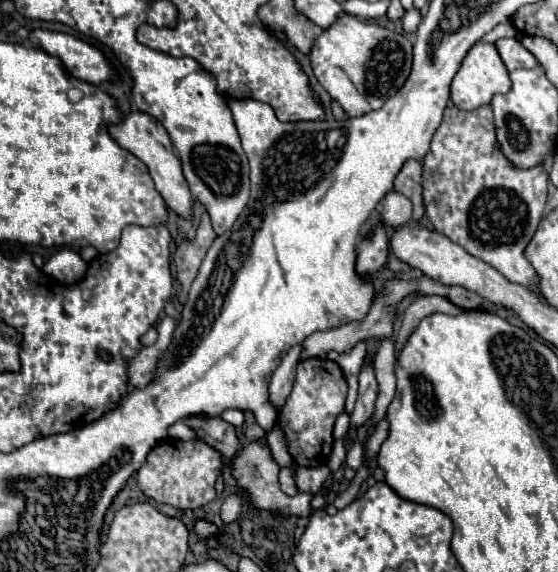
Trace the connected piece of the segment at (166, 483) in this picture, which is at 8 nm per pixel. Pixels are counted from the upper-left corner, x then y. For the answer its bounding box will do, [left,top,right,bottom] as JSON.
[137,441,221,511]

